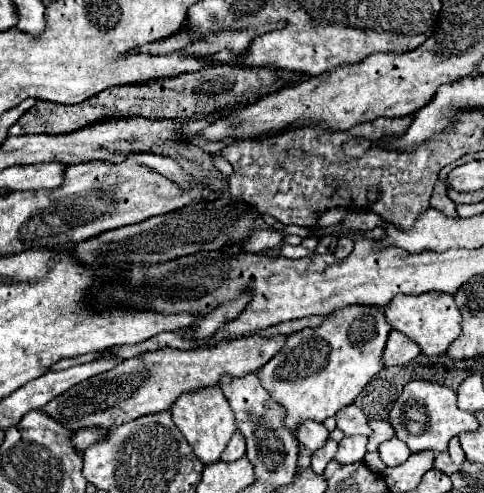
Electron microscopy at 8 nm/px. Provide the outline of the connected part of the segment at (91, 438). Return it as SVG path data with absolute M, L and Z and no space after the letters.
M97 427L79 429L79 431L75 431L75 433L71 435L71 445L73 445L73 449L75 449L79 455L83 455L87 447L105 441L107 435L109 435L109 431L107 431L107 429L101 429L101 427L99 427L99 429L97 429Z

